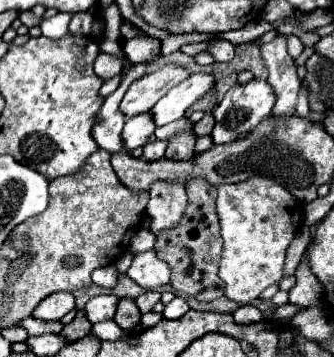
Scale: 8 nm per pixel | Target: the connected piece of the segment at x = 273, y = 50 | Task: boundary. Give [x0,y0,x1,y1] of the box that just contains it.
[261,35,301,115]

